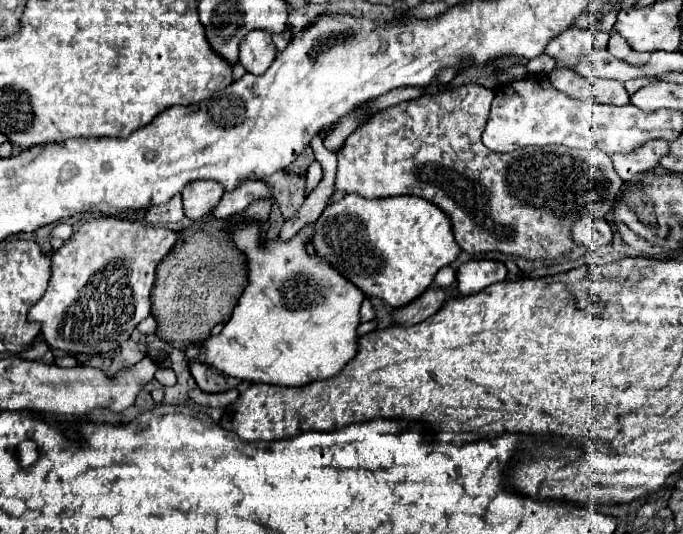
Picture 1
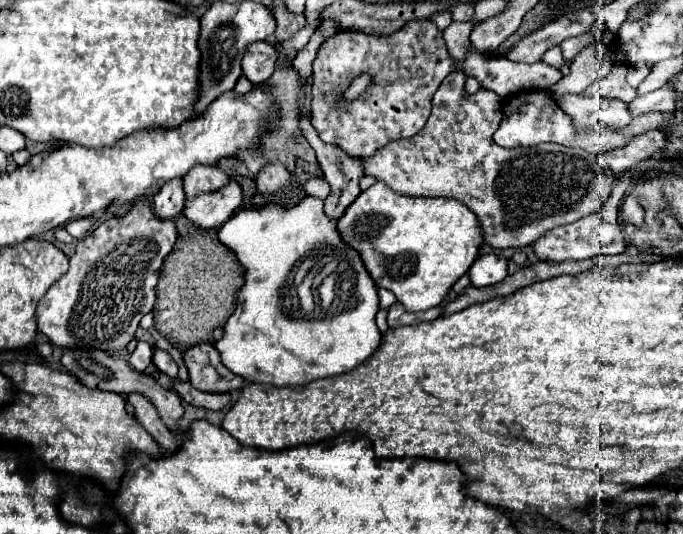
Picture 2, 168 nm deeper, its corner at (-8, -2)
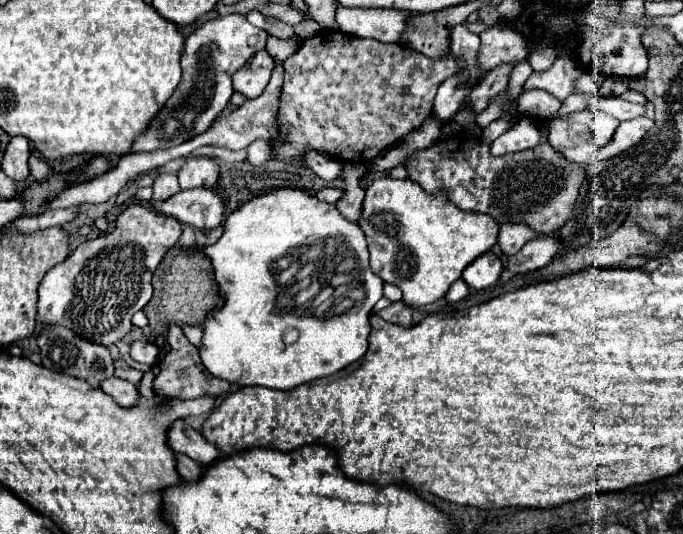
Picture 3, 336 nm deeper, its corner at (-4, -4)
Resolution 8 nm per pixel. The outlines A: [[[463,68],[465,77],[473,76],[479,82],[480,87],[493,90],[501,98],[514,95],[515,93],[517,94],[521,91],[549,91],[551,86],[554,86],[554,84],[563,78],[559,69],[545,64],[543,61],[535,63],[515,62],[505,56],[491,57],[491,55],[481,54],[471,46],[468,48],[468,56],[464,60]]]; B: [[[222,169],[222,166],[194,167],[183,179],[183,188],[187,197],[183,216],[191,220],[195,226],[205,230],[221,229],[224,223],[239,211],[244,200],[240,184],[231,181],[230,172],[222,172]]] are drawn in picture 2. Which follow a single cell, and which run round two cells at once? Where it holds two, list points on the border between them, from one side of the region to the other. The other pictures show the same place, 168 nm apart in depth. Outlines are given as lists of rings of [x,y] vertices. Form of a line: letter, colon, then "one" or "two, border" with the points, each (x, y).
A: one
B: two, border (231, 181), (207, 194), (187, 199)

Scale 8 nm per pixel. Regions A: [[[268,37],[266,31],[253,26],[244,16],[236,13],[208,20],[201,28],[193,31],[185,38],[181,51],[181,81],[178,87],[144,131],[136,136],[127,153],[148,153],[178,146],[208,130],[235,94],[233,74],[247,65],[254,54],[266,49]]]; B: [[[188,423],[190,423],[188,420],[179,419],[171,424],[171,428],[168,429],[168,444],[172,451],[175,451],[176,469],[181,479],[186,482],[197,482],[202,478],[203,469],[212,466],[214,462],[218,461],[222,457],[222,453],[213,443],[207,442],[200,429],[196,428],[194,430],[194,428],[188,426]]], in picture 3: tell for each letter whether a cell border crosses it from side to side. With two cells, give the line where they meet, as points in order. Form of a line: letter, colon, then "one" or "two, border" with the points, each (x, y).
A: one
B: two, border (175, 453), (184, 453), (203, 468)

